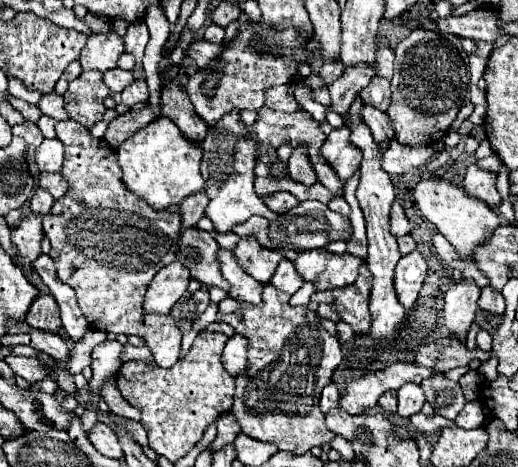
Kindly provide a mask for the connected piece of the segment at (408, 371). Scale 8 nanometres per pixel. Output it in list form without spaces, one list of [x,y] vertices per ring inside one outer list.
[[[397,362],[387,366],[385,370],[367,374],[359,380],[353,380],[347,384],[345,394],[341,396],[341,408],[349,414],[361,414],[365,408],[373,408],[379,400],[379,396],[387,390],[399,390],[403,384],[413,382],[421,384],[425,378],[433,376],[433,370],[425,370],[417,364],[405,364]]]

